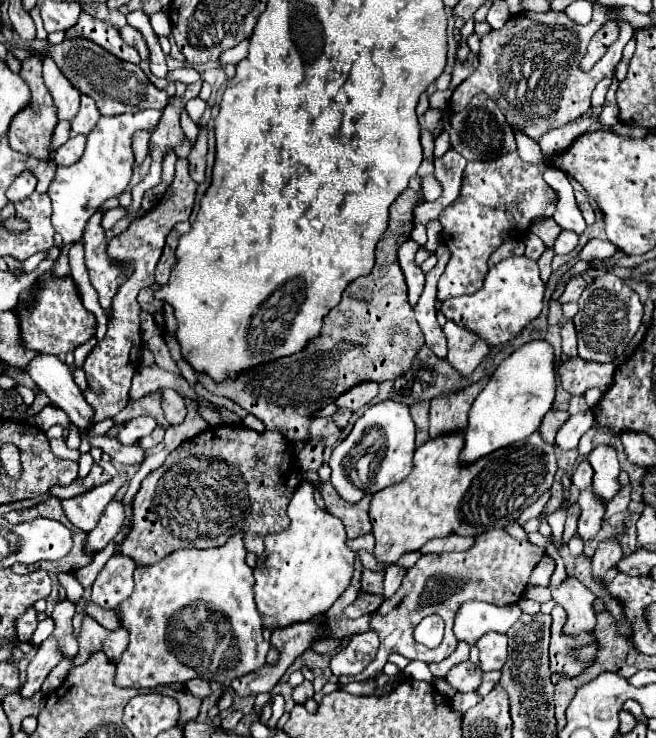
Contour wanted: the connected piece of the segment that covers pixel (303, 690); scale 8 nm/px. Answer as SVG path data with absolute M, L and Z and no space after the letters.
M303 681L301 685L297 685L297 687L293 689L293 699L295 699L295 703L303 703L303 701L309 699L309 697L313 697L313 683L311 683L311 681Z

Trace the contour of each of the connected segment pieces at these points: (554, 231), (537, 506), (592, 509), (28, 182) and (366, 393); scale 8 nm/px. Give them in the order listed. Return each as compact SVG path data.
M547 217L547 219L539 219L539 221L535 221L535 223L531 225L529 231L535 233L535 235L539 235L539 237L543 239L543 243L545 243L547 247L551 247L553 241L557 239L557 235L561 233L561 227L559 227L551 217Z
M549 491L547 493L543 493L527 511L523 511L523 515L519 517L519 525L523 527L529 519L533 519L533 517L539 517L541 515L541 511L543 511L543 505L547 503L547 499L549 499Z
M591 489L581 491L577 503L579 503L579 507L581 507L581 517L579 517L577 535L579 535L583 541L589 541L589 539L595 537L595 535L599 533L599 529L601 529L605 505L593 495Z
M23 173L21 177L17 177L11 187L7 189L7 199L17 203L17 201L25 201L37 187L37 179L31 173Z
M363 381L363 383L355 385L355 389L349 389L347 393L343 393L343 397L335 399L335 403L337 403L337 407L347 407L351 411L357 411L365 403L369 403L375 395L377 395L377 383Z

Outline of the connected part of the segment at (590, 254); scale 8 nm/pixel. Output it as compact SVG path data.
M591 239L579 253L579 259L591 261L591 259L605 259L611 257L617 251L617 247L611 241L601 241L601 239Z

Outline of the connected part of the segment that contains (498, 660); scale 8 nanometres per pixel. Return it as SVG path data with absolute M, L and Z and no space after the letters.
M487 633L479 641L479 659L481 671L501 669L507 659L507 635L503 633Z

